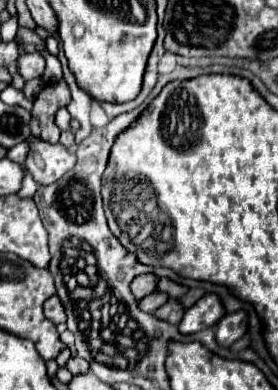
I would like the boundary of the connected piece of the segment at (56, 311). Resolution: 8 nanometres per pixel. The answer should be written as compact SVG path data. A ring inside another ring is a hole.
M56 294L44 302L44 314L46 314L54 324L60 324L60 322L66 320L66 314L64 314L62 302L60 302L60 298L58 298Z

